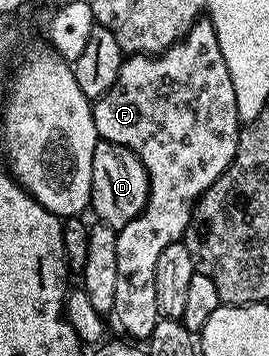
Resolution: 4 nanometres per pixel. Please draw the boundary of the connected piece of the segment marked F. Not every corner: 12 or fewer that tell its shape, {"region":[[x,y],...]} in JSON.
{"region":[[205,16],[128,55],[98,139],[149,174],[117,231],[112,317],[147,340],[155,264],[232,164],[243,123]]}

